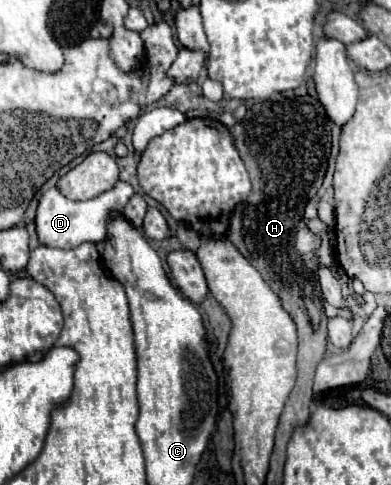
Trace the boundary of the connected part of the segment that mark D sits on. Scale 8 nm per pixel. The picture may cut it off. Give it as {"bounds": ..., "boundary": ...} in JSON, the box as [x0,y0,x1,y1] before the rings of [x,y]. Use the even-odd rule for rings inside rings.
{"bounds":[36,180,134,248],"boundary":[[[118,180],[112,190],[84,202],[74,202],[64,198],[56,188],[50,188],[42,194],[36,210],[36,234],[40,244],[50,248],[76,248],[82,242],[102,242],[106,238],[106,224],[110,210],[122,210],[126,202],[132,198],[134,190],[128,182]]]}

